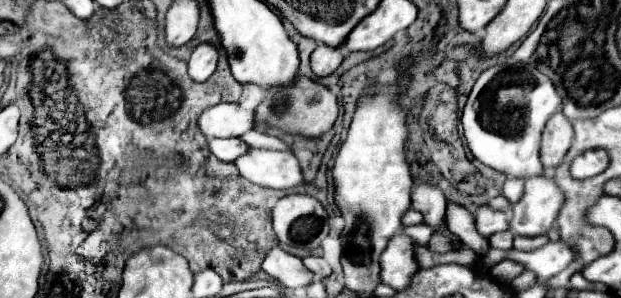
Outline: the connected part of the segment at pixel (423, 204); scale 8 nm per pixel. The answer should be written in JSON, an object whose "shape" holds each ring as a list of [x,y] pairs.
{"shape":[[[419,184],[411,192],[411,208],[419,210],[423,214],[423,222],[431,226],[437,234],[449,238],[453,250],[461,250],[461,240],[453,236],[447,226],[445,226],[445,210],[447,210],[447,200],[443,192],[437,186],[431,184]]]}

